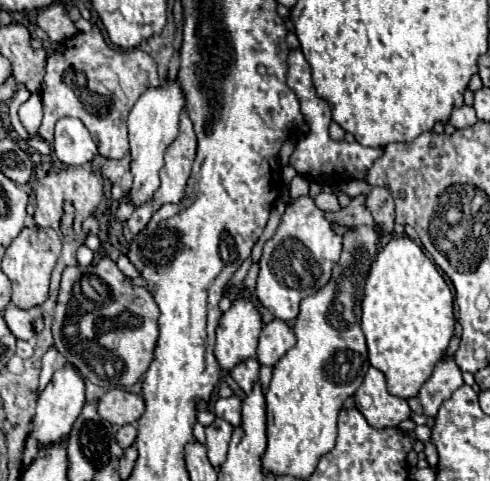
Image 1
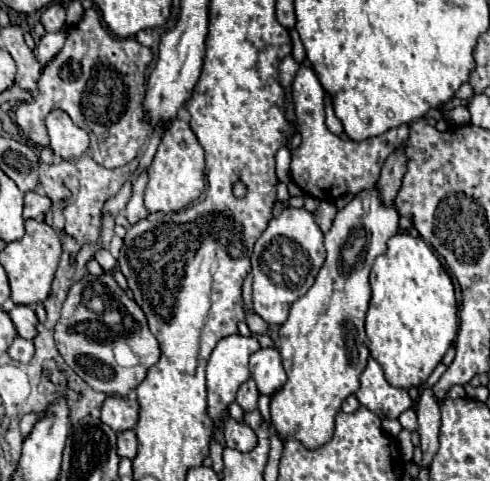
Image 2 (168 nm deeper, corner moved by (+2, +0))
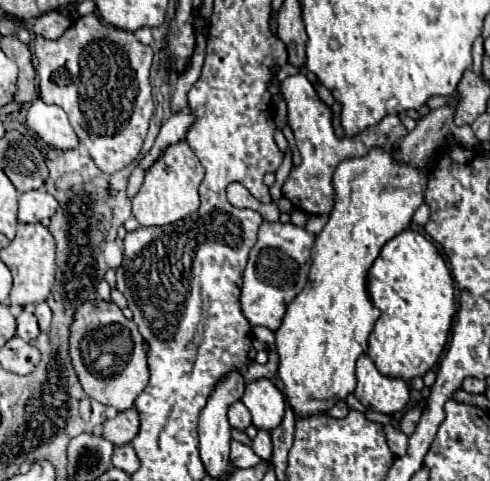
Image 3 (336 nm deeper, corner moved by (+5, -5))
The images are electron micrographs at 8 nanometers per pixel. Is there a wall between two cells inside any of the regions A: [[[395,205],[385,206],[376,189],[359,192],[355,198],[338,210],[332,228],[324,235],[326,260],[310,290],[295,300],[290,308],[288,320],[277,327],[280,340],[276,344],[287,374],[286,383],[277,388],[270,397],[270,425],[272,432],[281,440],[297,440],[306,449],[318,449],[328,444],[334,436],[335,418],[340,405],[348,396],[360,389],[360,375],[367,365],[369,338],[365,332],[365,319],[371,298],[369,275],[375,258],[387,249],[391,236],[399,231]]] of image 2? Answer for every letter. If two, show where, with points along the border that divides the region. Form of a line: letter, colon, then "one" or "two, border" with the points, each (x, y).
A: one

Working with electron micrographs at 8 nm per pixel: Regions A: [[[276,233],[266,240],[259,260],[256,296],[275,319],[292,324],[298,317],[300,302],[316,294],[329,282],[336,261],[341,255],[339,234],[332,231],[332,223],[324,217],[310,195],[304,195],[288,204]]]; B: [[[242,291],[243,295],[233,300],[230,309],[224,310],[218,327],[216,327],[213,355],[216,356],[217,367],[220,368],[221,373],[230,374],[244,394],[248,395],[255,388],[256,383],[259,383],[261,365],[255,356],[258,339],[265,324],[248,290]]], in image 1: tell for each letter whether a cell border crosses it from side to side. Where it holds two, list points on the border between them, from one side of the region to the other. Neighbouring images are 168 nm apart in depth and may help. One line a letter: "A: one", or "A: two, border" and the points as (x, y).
A: one
B: two, border (254, 357), (238, 363), (231, 370), (231, 374)

